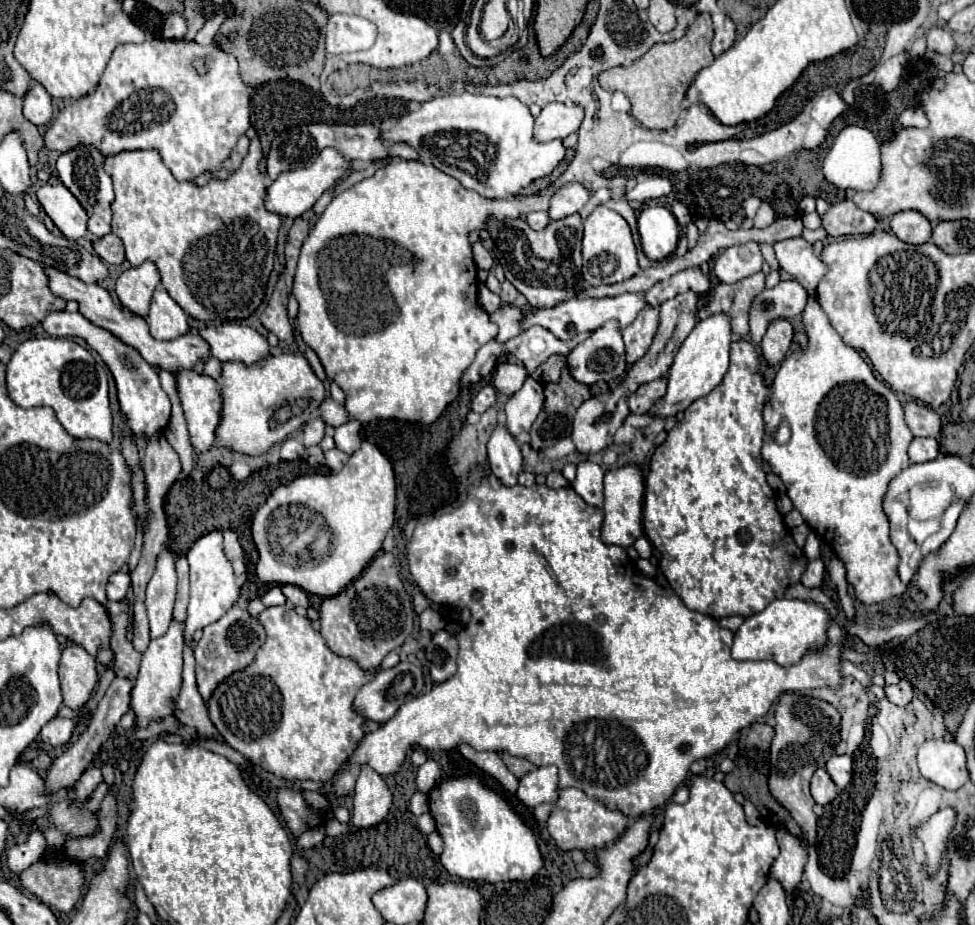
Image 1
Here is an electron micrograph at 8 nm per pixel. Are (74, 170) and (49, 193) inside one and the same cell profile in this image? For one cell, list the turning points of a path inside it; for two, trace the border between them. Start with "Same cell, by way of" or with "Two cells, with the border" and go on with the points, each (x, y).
Two cells, with the border (59, 181), (62, 181), (62, 184), (78, 198), (86, 209), (87, 217), (89, 218), (87, 223), (89, 234)

